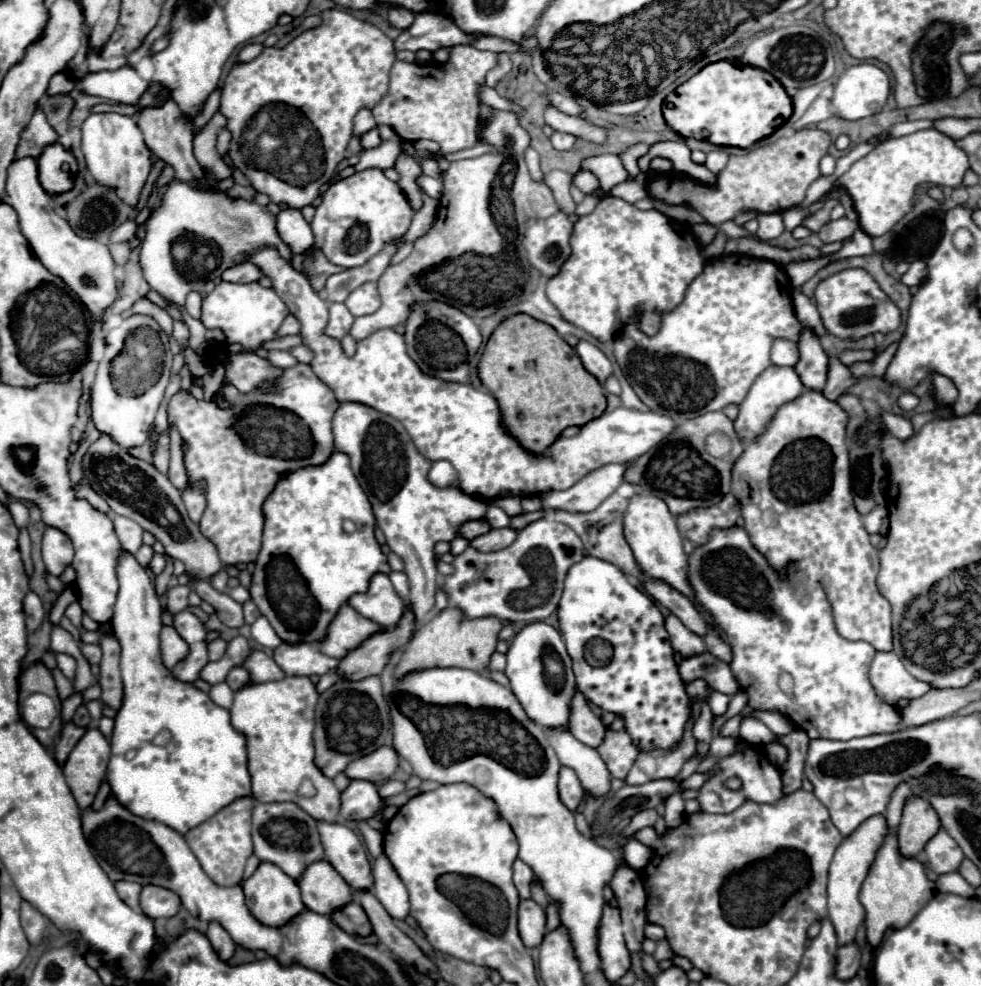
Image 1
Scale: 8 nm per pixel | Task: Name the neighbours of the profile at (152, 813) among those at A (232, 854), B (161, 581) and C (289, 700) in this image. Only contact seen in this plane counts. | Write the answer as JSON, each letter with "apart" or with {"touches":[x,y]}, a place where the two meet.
{"A":{"touches":[216,812]},"B":{"touches":[154,590]},"C":{"touches":[245,748]}}

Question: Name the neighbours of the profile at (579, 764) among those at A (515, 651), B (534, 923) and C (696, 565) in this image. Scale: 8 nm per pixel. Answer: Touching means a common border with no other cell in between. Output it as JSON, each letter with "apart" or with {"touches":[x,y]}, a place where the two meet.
{"A":{"touches":[557,729]},"B":"apart","C":"apart"}

